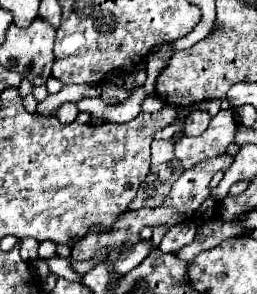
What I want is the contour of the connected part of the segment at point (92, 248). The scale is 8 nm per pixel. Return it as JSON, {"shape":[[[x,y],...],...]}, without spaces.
{"shape":[[[222,154],[220,158],[210,158],[206,162],[200,162],[196,164],[194,168],[190,170],[184,170],[184,174],[172,184],[172,190],[170,194],[166,196],[164,204],[158,206],[158,208],[140,208],[139,210],[130,210],[126,214],[121,214],[118,220],[114,223],[114,230],[92,230],[88,232],[80,242],[76,242],[72,246],[72,260],[90,260],[96,256],[96,252],[100,248],[108,248],[108,250],[118,250],[118,248],[124,248],[128,244],[128,238],[132,234],[140,234],[140,230],[144,226],[150,226],[150,228],[156,228],[156,226],[166,226],[166,228],[172,228],[174,224],[180,224],[180,222],[188,222],[188,220],[194,220],[196,214],[198,214],[198,208],[202,206],[202,202],[206,198],[210,198],[210,180],[212,176],[218,172],[218,170],[228,170],[228,166],[232,164],[232,156],[228,154]]]}

